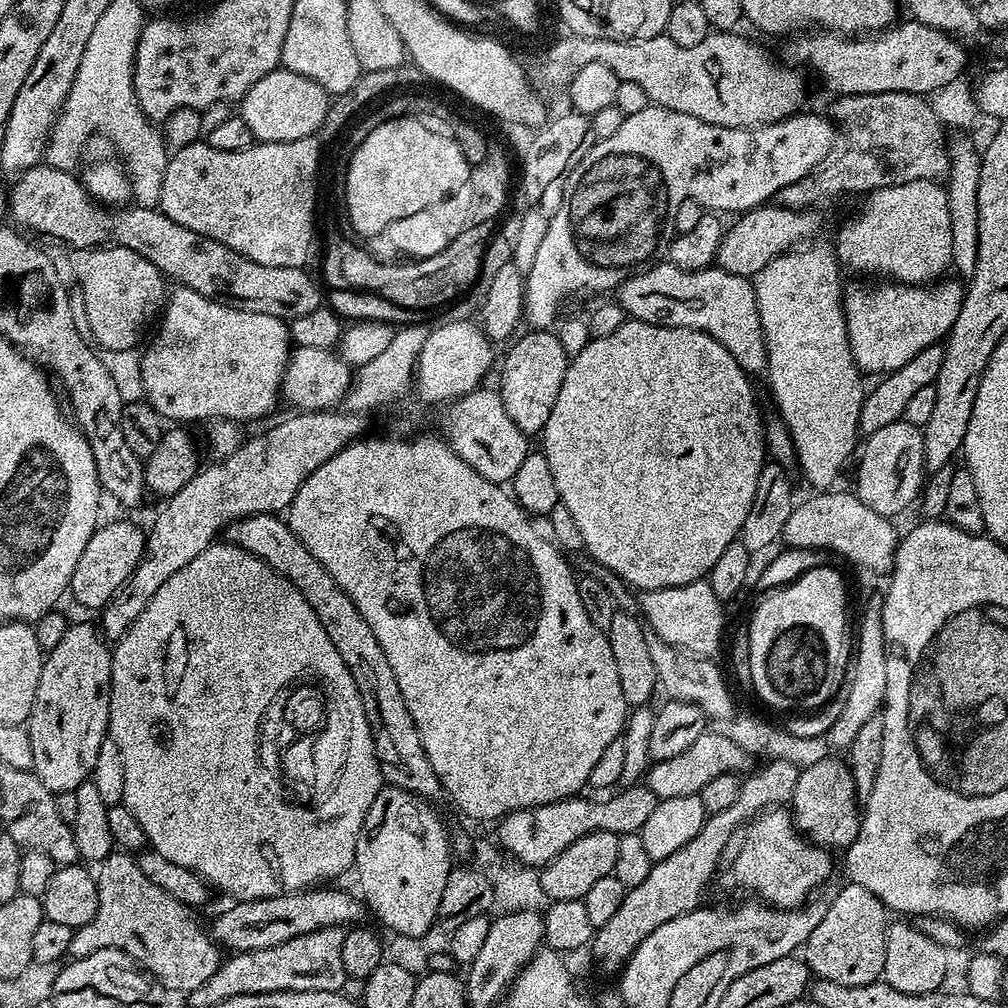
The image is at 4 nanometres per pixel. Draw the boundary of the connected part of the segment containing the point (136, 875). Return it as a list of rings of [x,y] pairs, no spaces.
[[[113,850],[107,858],[99,861],[98,868],[100,872],[95,873],[98,910],[90,923],[73,931],[68,956],[78,960],[86,958],[86,954],[94,954],[94,950],[118,950],[130,957],[163,988],[167,988],[169,993],[187,994],[198,990],[198,986],[202,986],[202,982],[206,982],[206,978],[210,978],[222,963],[222,949],[212,939],[209,929],[200,925],[196,917],[199,915],[182,902],[170,898],[166,890],[158,890],[158,886],[154,886],[154,882],[142,874],[137,857],[127,851]]]

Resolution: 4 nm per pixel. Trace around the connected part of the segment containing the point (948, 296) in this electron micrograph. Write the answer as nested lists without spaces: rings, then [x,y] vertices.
[[[959,279],[943,280],[931,286],[884,282],[888,284],[876,284],[871,288],[868,284],[860,284],[844,292],[844,317],[850,354],[854,354],[854,362],[860,367],[861,373],[868,375],[869,372],[872,378],[880,378],[889,372],[897,372],[910,363],[914,354],[926,350],[931,344],[941,343],[947,337],[950,326],[954,326],[958,318],[958,310],[962,310],[966,288]]]

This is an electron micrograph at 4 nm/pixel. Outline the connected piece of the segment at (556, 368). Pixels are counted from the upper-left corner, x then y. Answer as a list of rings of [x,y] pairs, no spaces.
[[[552,330],[525,331],[512,346],[504,356],[504,365],[500,368],[500,384],[498,383],[506,414],[510,414],[510,419],[514,421],[514,426],[518,426],[518,430],[526,434],[543,433],[546,418],[550,418],[550,410],[554,410],[558,390],[562,390],[562,378],[566,378],[570,357],[566,350],[562,350],[562,342],[558,342],[556,333]]]

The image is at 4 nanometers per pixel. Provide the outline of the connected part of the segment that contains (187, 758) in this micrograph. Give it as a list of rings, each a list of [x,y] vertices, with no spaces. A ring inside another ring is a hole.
[[[211,546],[202,550],[200,556],[194,558],[192,564],[186,565],[182,572],[179,572],[175,578],[168,581],[167,585],[160,590],[160,595],[150,598],[150,602],[146,606],[144,615],[137,620],[135,624],[128,627],[127,636],[120,637],[116,651],[112,653],[112,719],[110,721],[110,736],[111,739],[117,741],[122,750],[122,762],[126,765],[126,790],[122,803],[128,807],[130,814],[134,814],[134,818],[138,818],[138,826],[142,826],[144,831],[144,839],[150,845],[151,851],[162,854],[162,858],[166,858],[170,862],[174,862],[174,866],[184,866],[186,870],[196,872],[203,880],[207,880],[213,889],[221,888],[228,896],[233,896],[233,901],[239,902],[242,900],[261,900],[262,898],[270,898],[271,896],[283,896],[285,892],[299,892],[323,885],[325,882],[332,882],[335,876],[340,876],[344,871],[351,869],[356,863],[356,843],[360,837],[360,831],[364,825],[366,814],[370,810],[370,806],[374,806],[374,798],[380,793],[382,784],[378,779],[378,769],[376,767],[376,752],[363,752],[361,748],[357,752],[350,750],[350,738],[331,738],[324,742],[324,746],[308,746],[308,744],[296,736],[296,732],[292,730],[292,726],[274,726],[274,734],[270,734],[270,740],[262,740],[262,744],[268,742],[268,746],[260,748],[264,752],[256,752],[256,744],[260,744],[260,712],[266,711],[267,704],[274,704],[272,716],[270,716],[270,726],[272,728],[272,720],[274,724],[288,724],[288,704],[292,700],[292,688],[298,686],[298,682],[311,674],[310,666],[304,665],[304,646],[308,646],[310,642],[304,642],[306,636],[310,634],[300,634],[300,630],[292,630],[292,618],[284,618],[280,616],[280,612],[276,612],[276,608],[268,614],[268,618],[262,622],[262,626],[256,630],[256,634],[244,634],[244,638],[240,638],[240,622],[236,626],[228,626],[228,638],[218,638],[218,644],[206,644],[206,654],[198,654],[198,666],[190,666],[190,674],[164,674],[164,608],[172,608],[172,600],[220,600],[220,592],[248,592],[252,588],[252,600],[260,600],[260,592],[278,592],[276,600],[292,600],[292,608],[301,608],[304,605],[304,600],[298,595],[295,588],[291,586],[282,586],[282,577],[277,572],[272,571],[272,567],[267,562],[260,560],[245,549],[235,546],[225,546],[226,548],[218,548]]]

